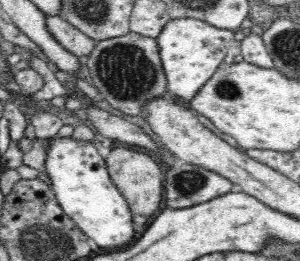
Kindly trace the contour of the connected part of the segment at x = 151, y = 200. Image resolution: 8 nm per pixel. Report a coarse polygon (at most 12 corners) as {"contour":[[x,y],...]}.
{"contour":[[113,148],[111,180],[133,215],[161,209],[164,176],[149,155]]}

